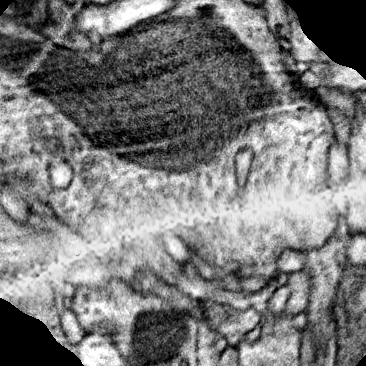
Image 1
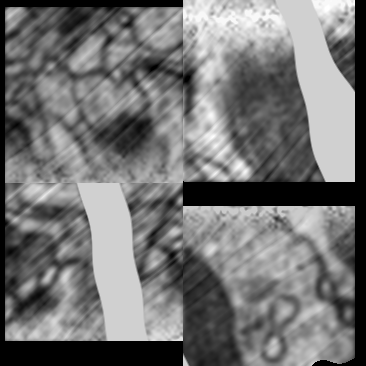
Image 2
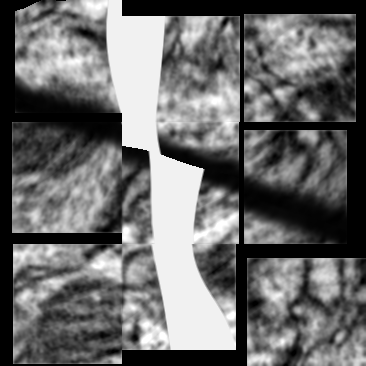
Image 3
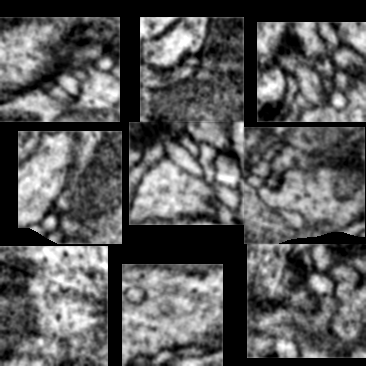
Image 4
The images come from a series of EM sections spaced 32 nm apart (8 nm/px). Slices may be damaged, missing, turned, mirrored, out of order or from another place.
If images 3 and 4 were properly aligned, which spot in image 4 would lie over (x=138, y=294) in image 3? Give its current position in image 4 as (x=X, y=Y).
(x=297, y=153)

